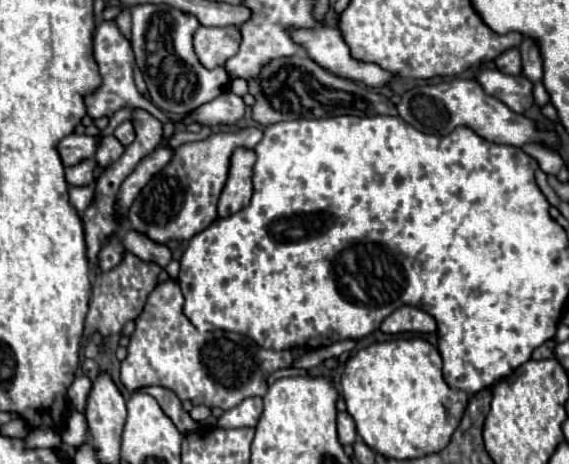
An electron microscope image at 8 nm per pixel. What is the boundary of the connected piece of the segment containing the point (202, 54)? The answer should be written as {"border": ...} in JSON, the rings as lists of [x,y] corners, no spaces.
{"border":[[[200,26],[194,32],[194,50],[200,64],[208,70],[224,66],[228,58],[238,52],[238,30],[236,28],[206,28]]]}

